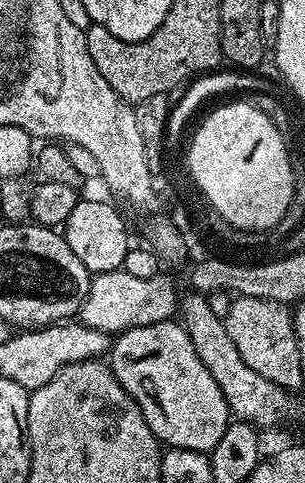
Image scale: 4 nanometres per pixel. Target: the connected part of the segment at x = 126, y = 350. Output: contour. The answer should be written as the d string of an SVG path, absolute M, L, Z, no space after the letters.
M177 320L152 323L117 334L108 354L114 378L140 407L163 446L209 454L232 420L226 397L204 367L192 339Z

